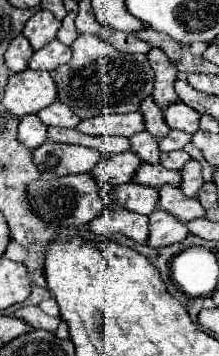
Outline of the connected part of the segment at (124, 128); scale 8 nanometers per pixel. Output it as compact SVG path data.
M125 113L125 115L97 115L93 119L85 119L77 125L77 131L87 135L123 135L131 137L137 131L143 131L145 125L141 125L141 113Z

